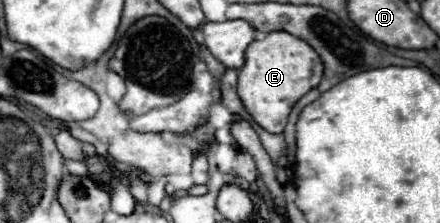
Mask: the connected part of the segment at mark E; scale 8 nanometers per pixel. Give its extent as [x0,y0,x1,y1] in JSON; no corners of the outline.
[239,31,323,133]

